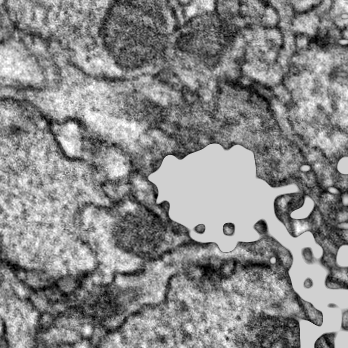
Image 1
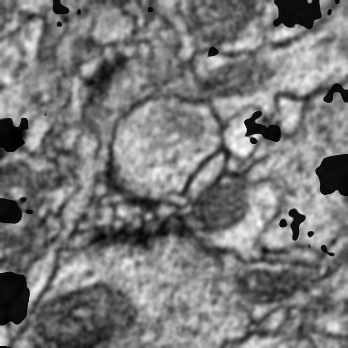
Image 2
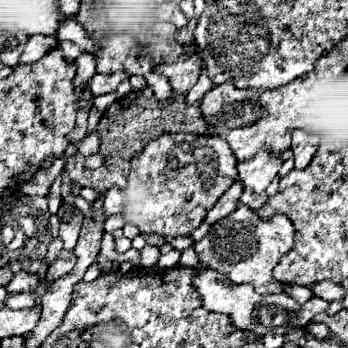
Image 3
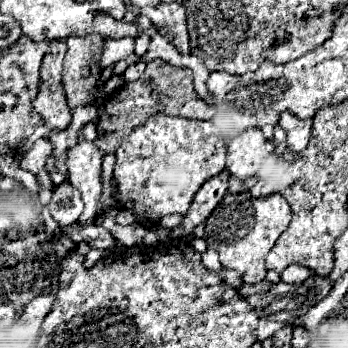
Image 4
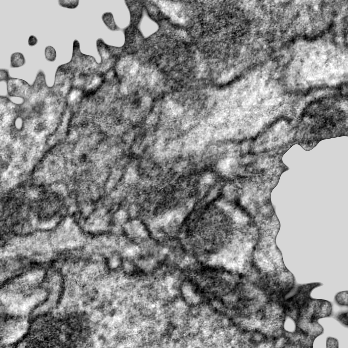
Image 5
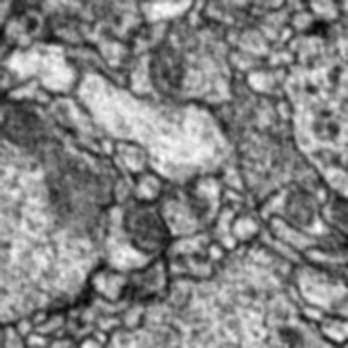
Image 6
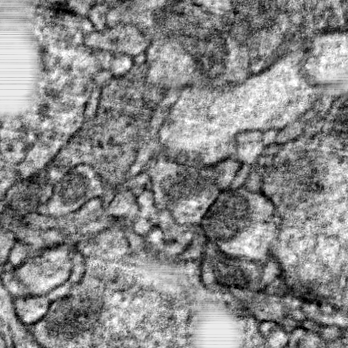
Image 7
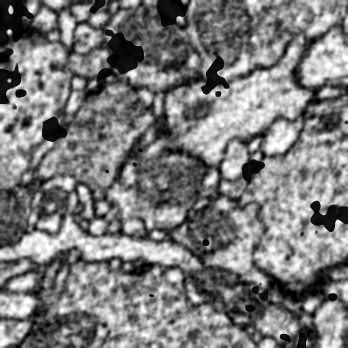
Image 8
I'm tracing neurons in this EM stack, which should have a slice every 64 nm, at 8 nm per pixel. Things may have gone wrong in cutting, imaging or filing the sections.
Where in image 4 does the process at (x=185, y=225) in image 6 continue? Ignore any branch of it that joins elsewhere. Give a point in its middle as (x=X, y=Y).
(x=161, y=166)

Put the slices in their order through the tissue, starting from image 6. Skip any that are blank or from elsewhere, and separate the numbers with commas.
6, 7, 5, 8, 1, 3, 2, 4

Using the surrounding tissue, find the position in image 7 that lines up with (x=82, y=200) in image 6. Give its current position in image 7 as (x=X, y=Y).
(x=290, y=190)

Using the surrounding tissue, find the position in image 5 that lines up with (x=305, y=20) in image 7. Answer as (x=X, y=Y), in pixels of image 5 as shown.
(x=273, y=29)

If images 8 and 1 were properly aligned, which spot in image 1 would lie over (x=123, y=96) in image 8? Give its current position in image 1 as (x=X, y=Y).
(x=231, y=100)

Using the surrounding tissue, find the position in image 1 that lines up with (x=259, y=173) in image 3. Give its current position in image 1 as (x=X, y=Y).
(x=110, y=163)

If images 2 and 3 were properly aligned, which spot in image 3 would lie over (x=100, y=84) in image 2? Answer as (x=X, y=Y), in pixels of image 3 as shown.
(x=117, y=116)

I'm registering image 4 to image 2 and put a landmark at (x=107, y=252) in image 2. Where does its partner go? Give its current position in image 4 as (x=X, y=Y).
(x=110, y=273)

